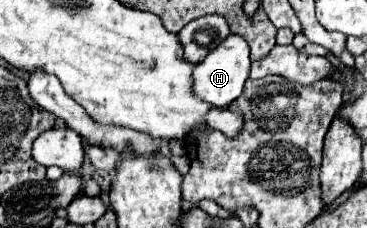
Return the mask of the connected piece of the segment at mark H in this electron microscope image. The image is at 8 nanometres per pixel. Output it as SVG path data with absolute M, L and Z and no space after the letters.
M229 34L203 62L197 64L197 68L193 70L193 80L195 80L195 94L213 104L213 106L229 106L241 92L243 92L243 84L249 78L249 46L245 42L245 38L241 38L239 34Z

